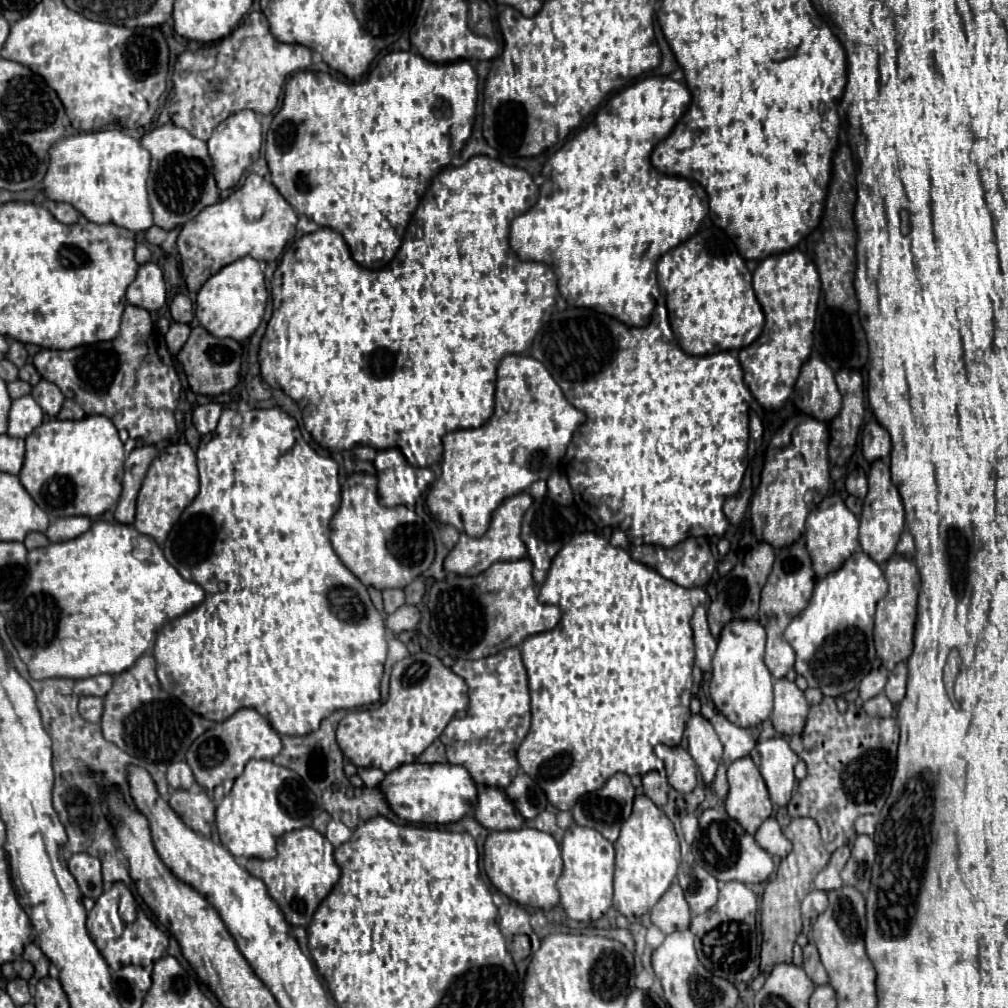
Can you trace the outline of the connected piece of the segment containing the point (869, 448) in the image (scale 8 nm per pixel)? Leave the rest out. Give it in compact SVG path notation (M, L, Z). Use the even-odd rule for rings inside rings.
M871 421L863 427L861 449L863 449L863 457L869 463L877 459L885 459L891 453L891 437L877 421Z

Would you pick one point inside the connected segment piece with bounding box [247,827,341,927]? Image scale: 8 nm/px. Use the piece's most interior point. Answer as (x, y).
(298, 879)

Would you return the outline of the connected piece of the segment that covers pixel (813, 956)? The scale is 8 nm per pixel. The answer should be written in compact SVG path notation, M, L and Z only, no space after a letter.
M813 943L803 949L803 969L811 977L811 981L815 981L815 985L827 985L827 971L821 965L817 947Z

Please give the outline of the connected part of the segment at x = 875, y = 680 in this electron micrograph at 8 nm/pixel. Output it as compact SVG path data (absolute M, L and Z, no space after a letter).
M879 667L879 669L873 669L867 677L863 677L863 681L859 683L859 697L863 701L879 695L887 683L889 671L885 667Z

